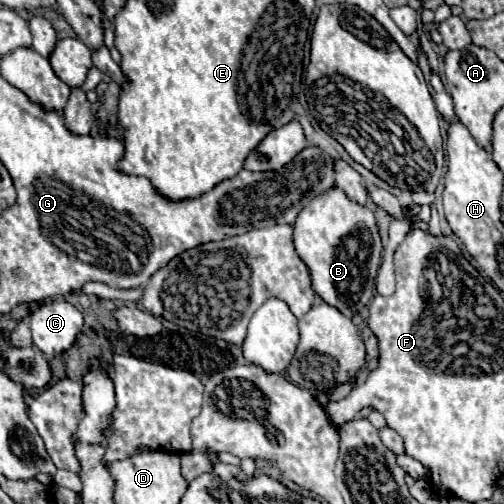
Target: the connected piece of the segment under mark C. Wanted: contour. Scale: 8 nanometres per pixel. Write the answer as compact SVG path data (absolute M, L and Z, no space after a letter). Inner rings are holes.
M46 299L30 315L34 345L48 357L60 355L74 343L76 335L82 329L82 323L82 313L66 299Z

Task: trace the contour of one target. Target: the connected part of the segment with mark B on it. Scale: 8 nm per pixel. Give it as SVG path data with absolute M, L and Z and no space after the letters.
M340 187L328 189L300 211L294 223L294 247L310 269L314 291L346 317L362 311L374 297L374 281L382 253L376 217L368 207L350 199Z

